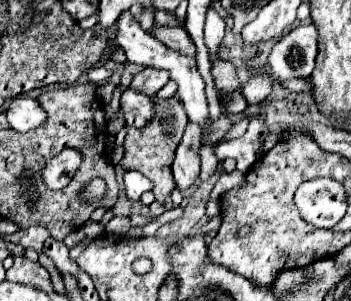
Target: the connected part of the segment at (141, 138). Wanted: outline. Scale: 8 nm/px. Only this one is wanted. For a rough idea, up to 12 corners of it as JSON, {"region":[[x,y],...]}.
{"region":[[176,98],[156,100],[144,128],[128,128],[122,166],[154,182],[172,210],[174,152],[188,116]]}

